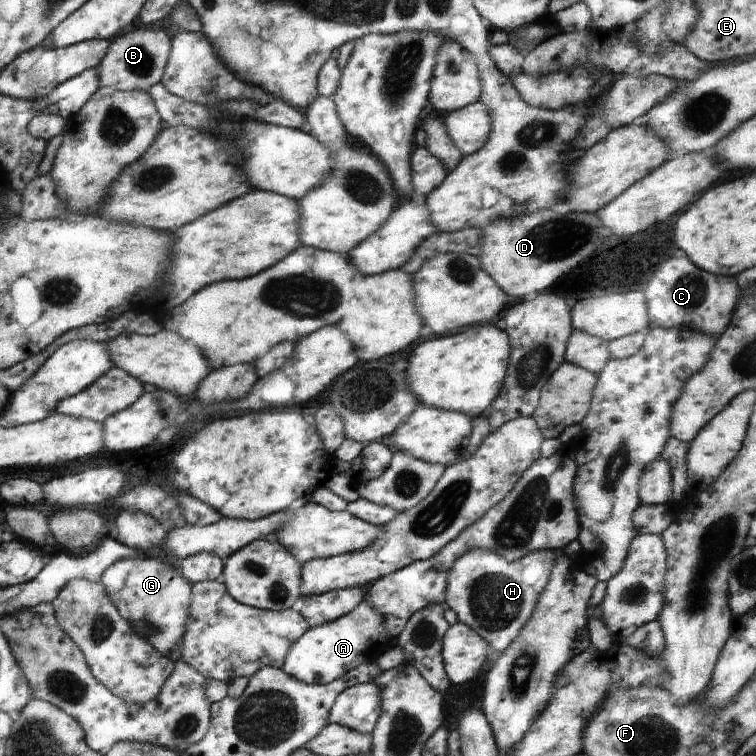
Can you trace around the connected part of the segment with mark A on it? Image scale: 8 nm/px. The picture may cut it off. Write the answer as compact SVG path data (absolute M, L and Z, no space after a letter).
M365 600L345 617L327 622L322 626L309 627L309 632L300 638L289 650L282 669L286 674L301 679L310 685L329 685L338 678L345 677L363 662L375 662L389 645L385 618L375 607Z

